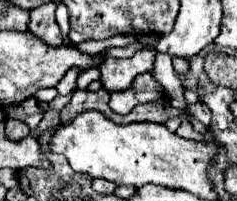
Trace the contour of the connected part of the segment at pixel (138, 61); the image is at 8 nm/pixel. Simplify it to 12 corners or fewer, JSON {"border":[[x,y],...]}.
{"border":[[138,35],[128,59],[106,57],[100,63],[106,91],[124,91],[132,79],[154,65],[150,47],[160,35]]}

